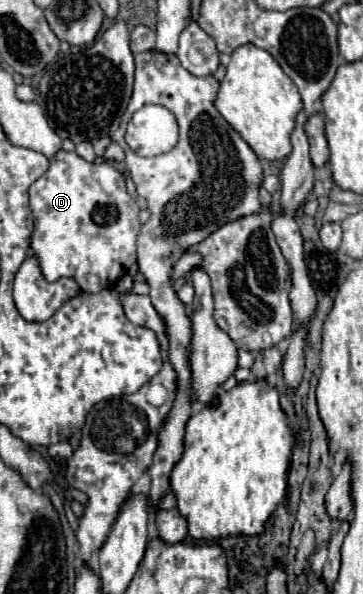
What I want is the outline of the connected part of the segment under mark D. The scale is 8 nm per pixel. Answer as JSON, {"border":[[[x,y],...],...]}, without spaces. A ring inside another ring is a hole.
{"border":[[[59,150],[49,160],[49,170],[29,188],[31,210],[35,218],[35,230],[31,234],[31,250],[39,260],[41,272],[47,282],[59,278],[73,278],[83,292],[99,292],[113,288],[115,282],[127,274],[135,258],[135,238],[139,234],[139,206],[125,190],[125,180],[121,172],[103,162],[93,164],[77,156],[75,152]]]}

